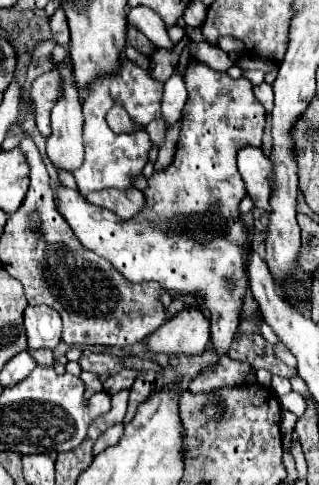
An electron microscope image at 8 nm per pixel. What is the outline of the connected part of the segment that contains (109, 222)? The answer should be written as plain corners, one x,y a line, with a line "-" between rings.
191,61
185,73
185,85
189,91
189,99
185,105
185,119
181,127
181,137
177,143
177,151
173,157
173,163
153,173
149,179
149,187
145,191
147,199
147,211
143,215
137,215
135,219
123,221
115,213
95,207
93,203
85,201
79,191
65,187
63,183
57,183
57,209
63,215
63,219
69,223
73,233
79,237
79,241
89,249
95,251
99,257
107,259
125,279
131,283
141,281
157,281
165,289
173,291
185,291
185,293
197,293
207,299
207,313
209,313
211,349
217,353
217,361
213,369
207,369
199,373
189,383
191,393
217,393
225,387
237,387
243,383
245,373
251,369
243,361
235,361
227,355
229,345
233,341
233,333
239,325
239,309
241,299
245,295
247,287
247,273
243,271
243,263
247,261
247,231
245,225
239,219
239,201
245,197
245,183
237,171
237,151
245,145
261,147
263,127
265,127
265,109
253,95
253,85
245,79
231,79
227,73
219,73
209,69
207,65

